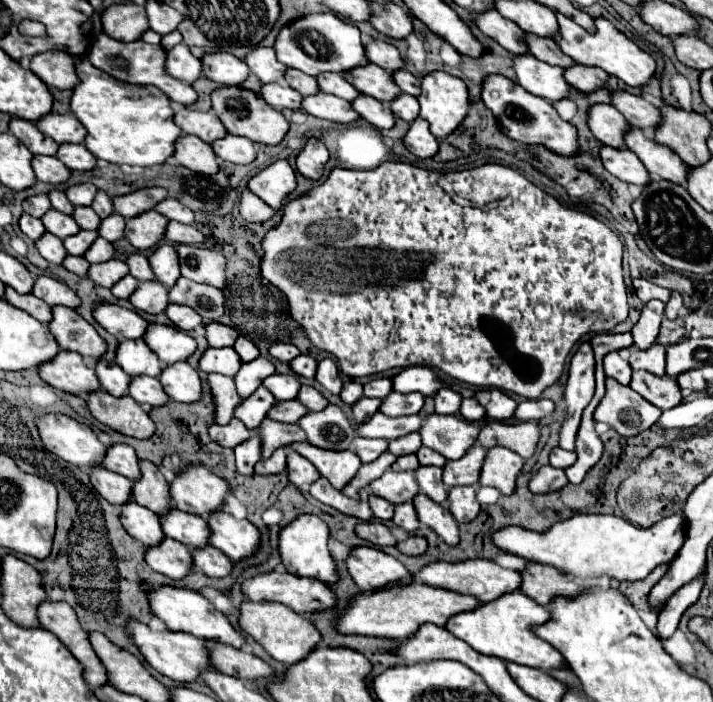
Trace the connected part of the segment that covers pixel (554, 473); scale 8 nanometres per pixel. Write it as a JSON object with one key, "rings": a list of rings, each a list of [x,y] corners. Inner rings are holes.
{"rings":[[[542,466],[538,474],[530,480],[530,492],[534,494],[556,492],[556,490],[562,490],[564,486],[568,486],[566,474],[554,466]]]}

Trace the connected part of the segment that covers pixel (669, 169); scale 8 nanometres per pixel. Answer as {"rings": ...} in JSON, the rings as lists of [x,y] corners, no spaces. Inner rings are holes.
{"rings":[[[630,128],[626,134],[626,146],[636,152],[654,180],[670,180],[674,184],[686,184],[686,172],[690,170],[670,148],[650,140],[640,128]]]}

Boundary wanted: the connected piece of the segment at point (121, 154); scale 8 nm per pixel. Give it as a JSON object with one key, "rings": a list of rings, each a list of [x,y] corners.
{"rings":[[[88,58],[76,60],[80,84],[74,88],[72,112],[88,130],[84,146],[100,160],[150,168],[164,164],[174,154],[176,140],[184,134],[174,124],[170,98],[156,86],[134,86],[94,68]]]}

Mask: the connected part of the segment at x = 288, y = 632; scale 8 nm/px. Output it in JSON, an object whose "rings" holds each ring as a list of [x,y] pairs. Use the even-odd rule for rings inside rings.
{"rings":[[[242,602],[240,606],[240,626],[244,632],[248,632],[266,652],[276,658],[278,662],[284,662],[286,666],[292,666],[300,660],[304,660],[314,646],[320,644],[322,636],[316,630],[316,626],[304,618],[302,614],[286,608],[284,604],[272,604],[272,602]]]}

